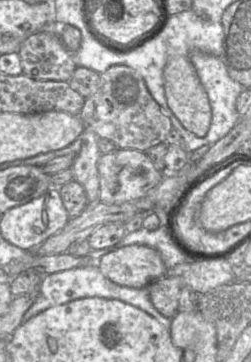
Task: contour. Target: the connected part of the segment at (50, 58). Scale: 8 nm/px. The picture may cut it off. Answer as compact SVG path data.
M38 31L28 37L17 51L22 73L34 80L68 82L77 65L73 54L54 33Z

